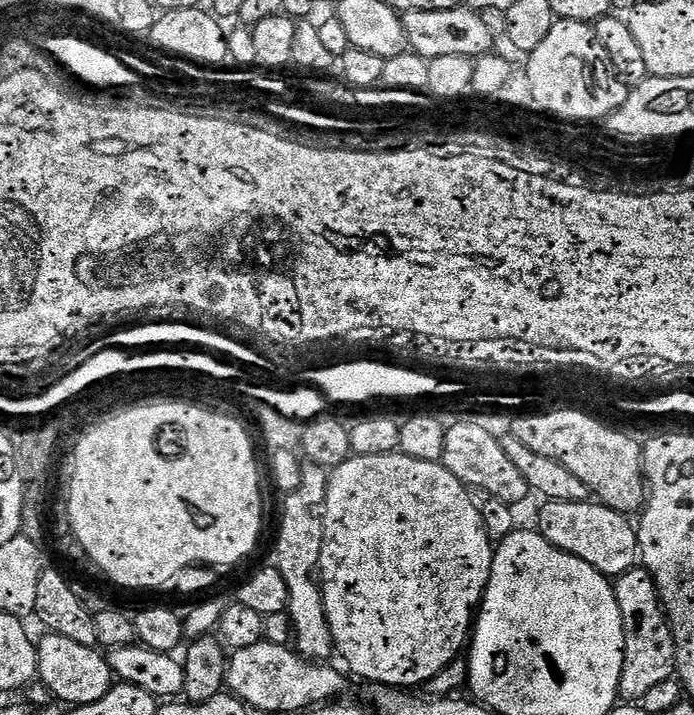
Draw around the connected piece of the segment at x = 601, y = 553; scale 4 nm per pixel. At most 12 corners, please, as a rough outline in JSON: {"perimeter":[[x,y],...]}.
{"perimeter":[[591,499],[547,501],[538,531],[615,578],[637,567],[637,525]]}

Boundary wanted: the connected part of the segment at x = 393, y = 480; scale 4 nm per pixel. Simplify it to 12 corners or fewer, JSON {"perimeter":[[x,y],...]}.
{"perimeter":[[443,463],[331,469],[318,583],[347,671],[469,643],[494,541]]}

